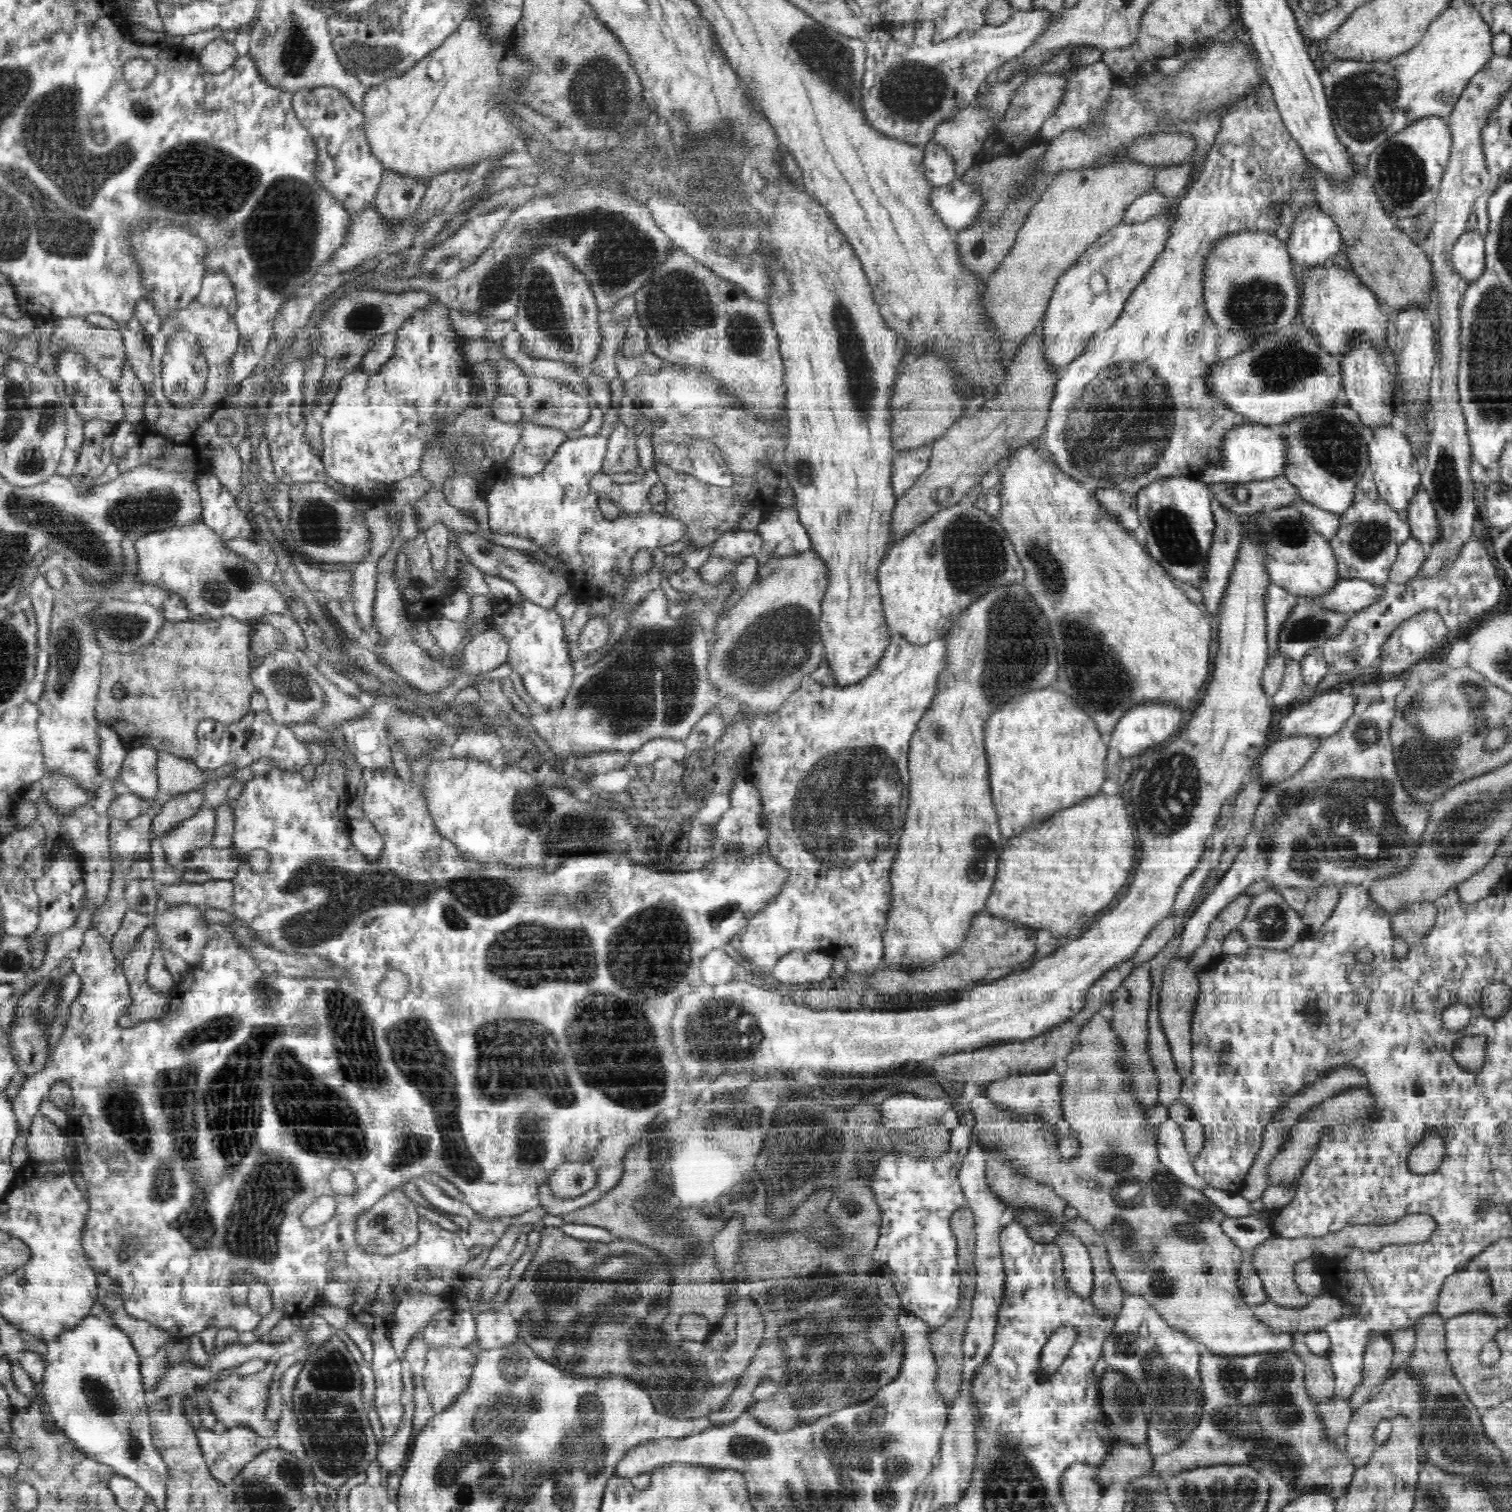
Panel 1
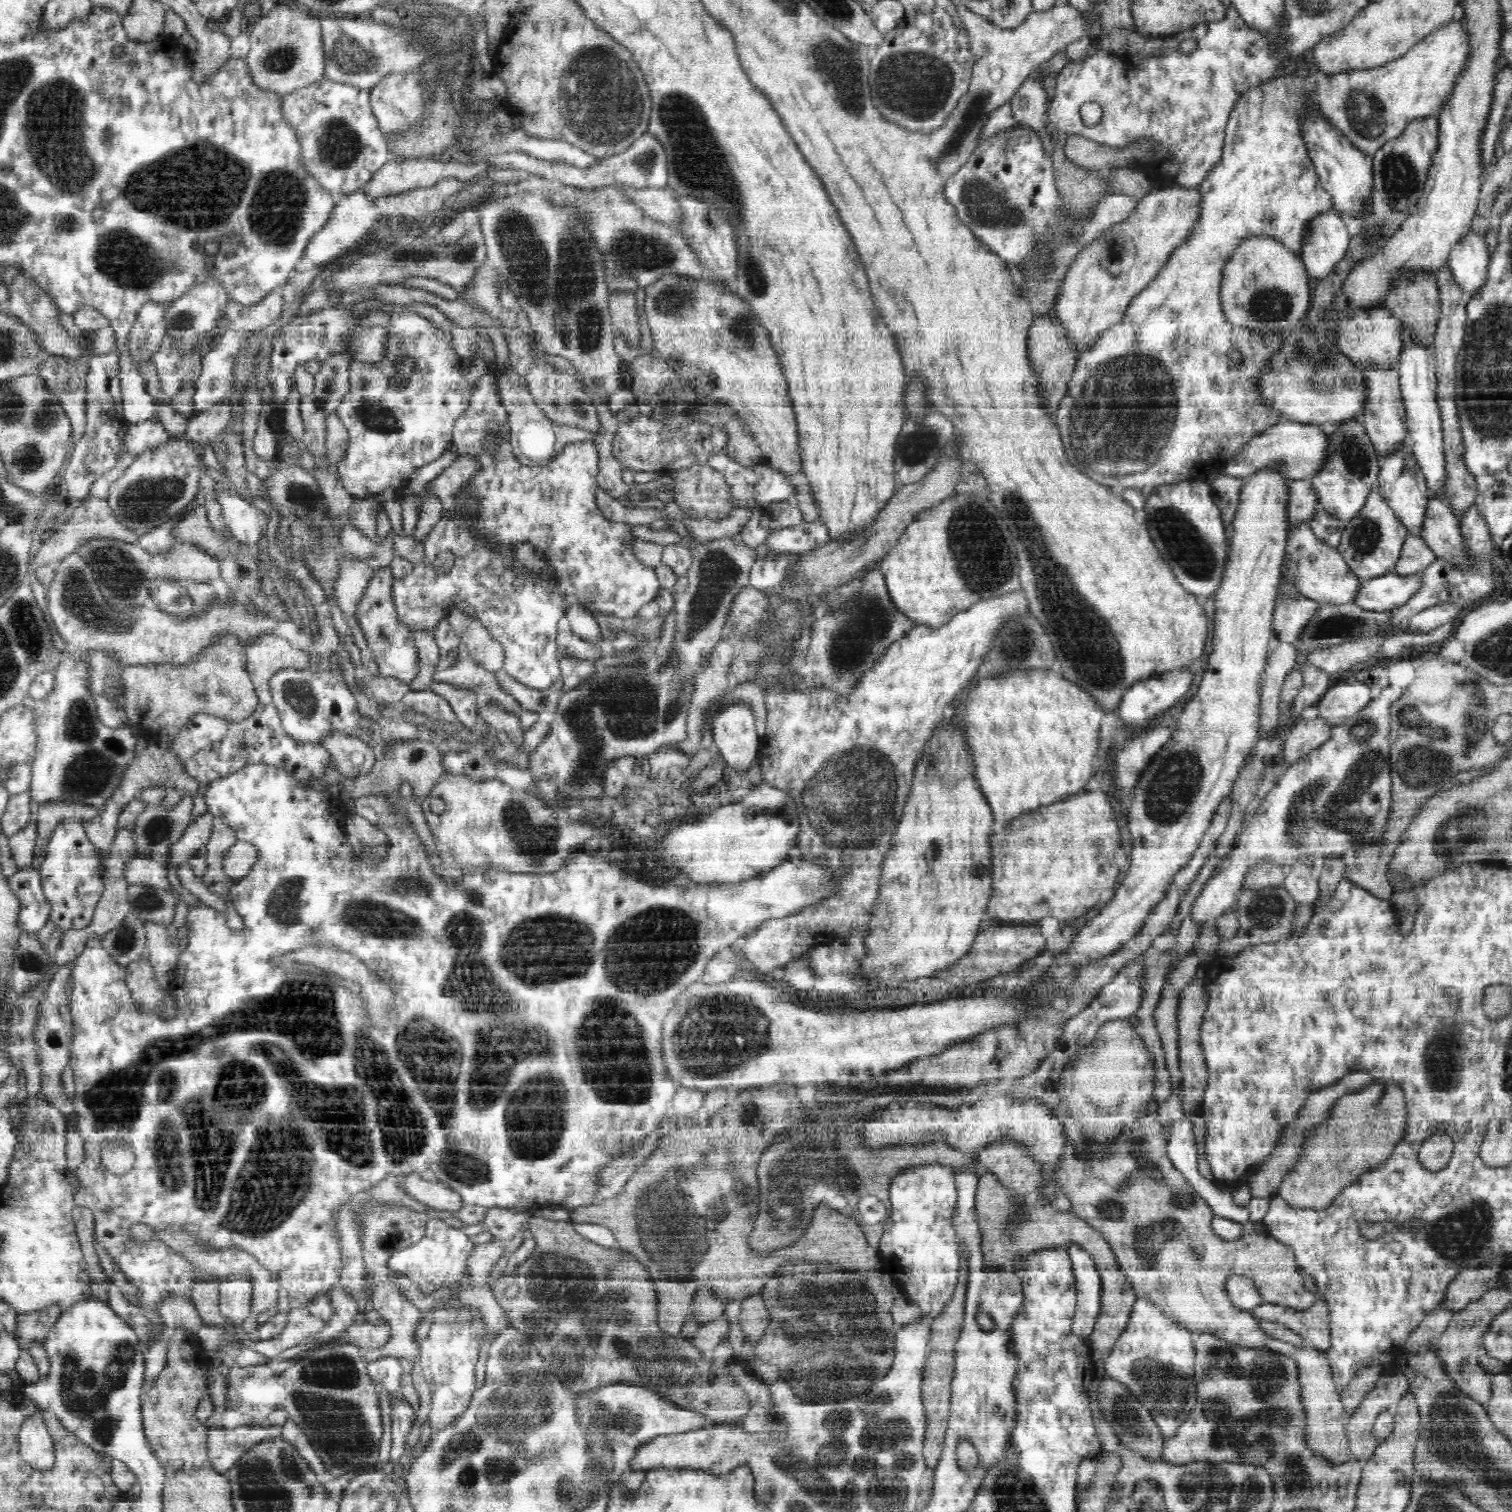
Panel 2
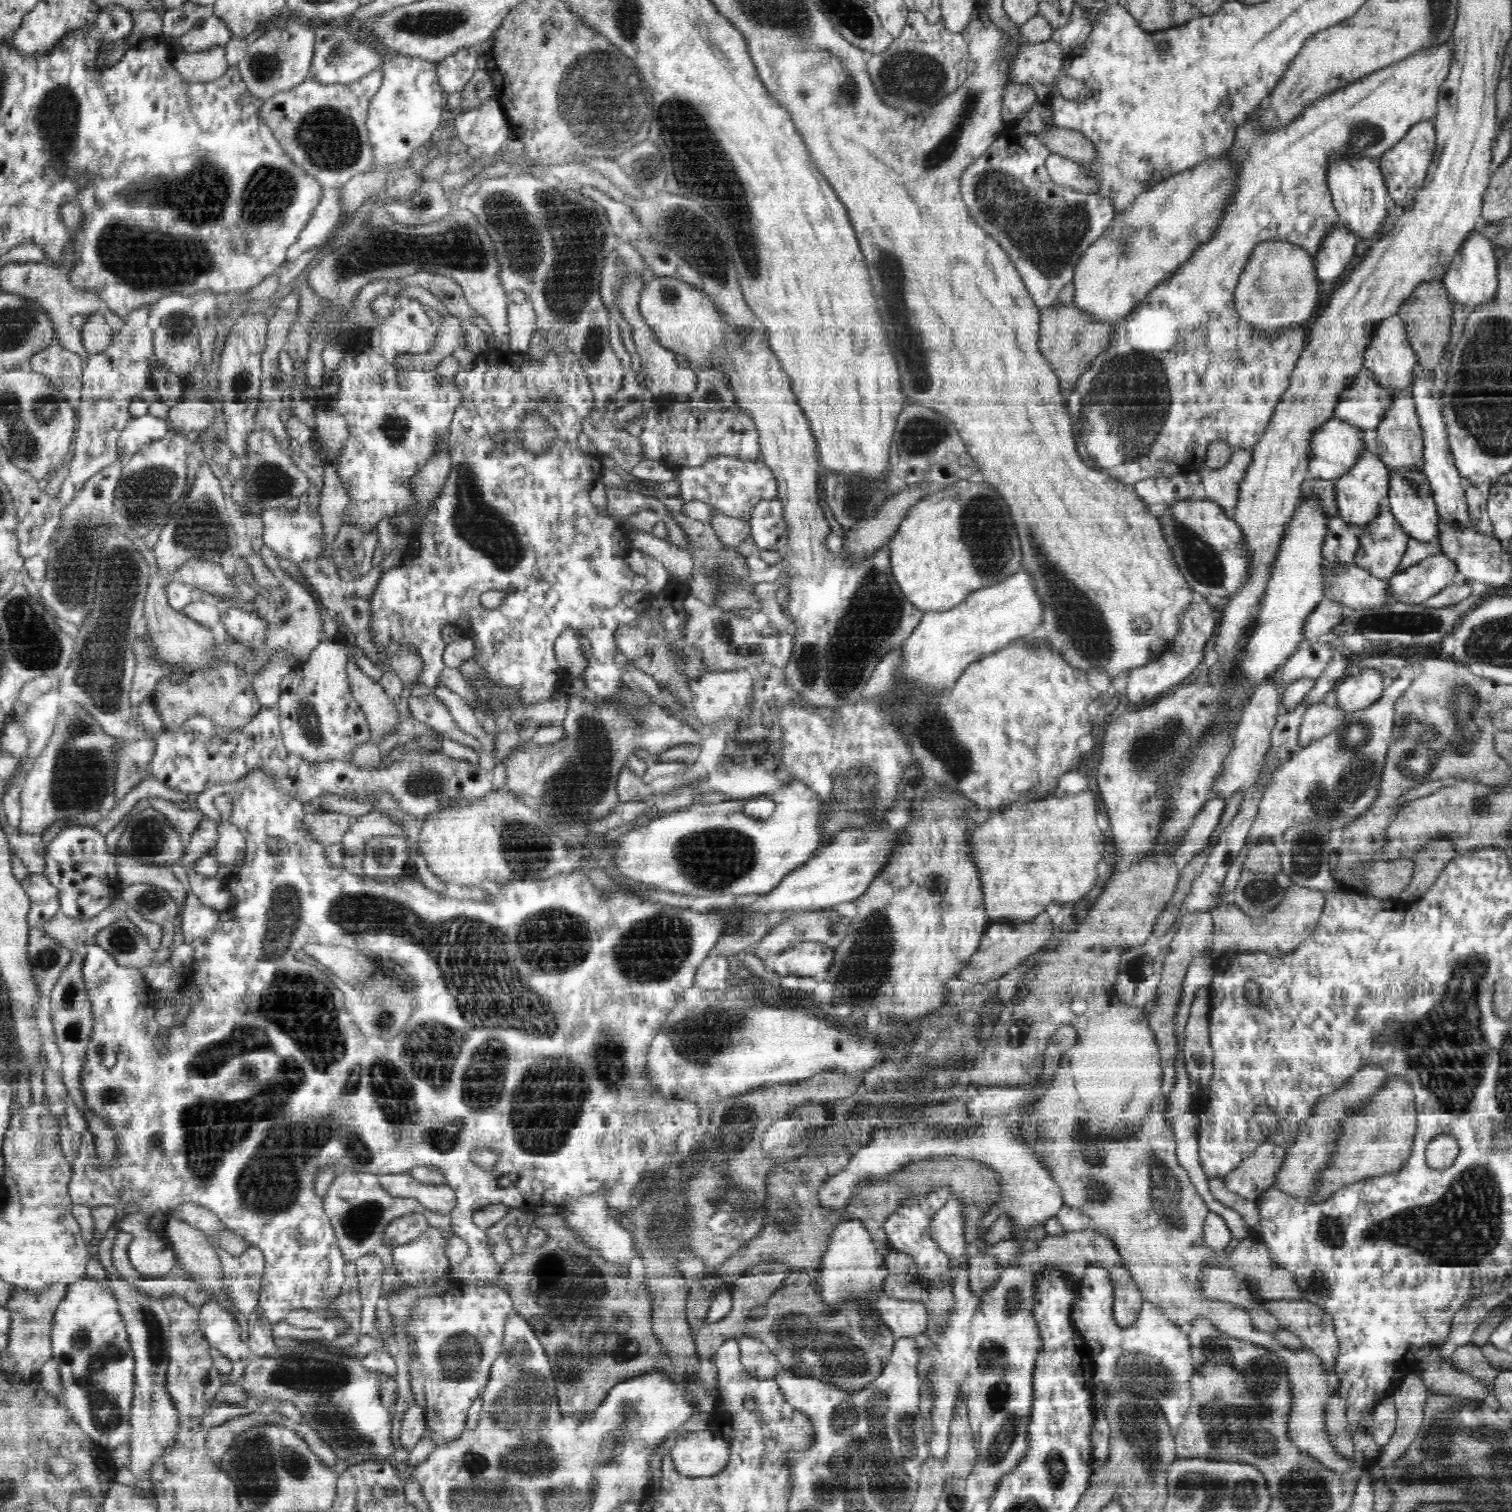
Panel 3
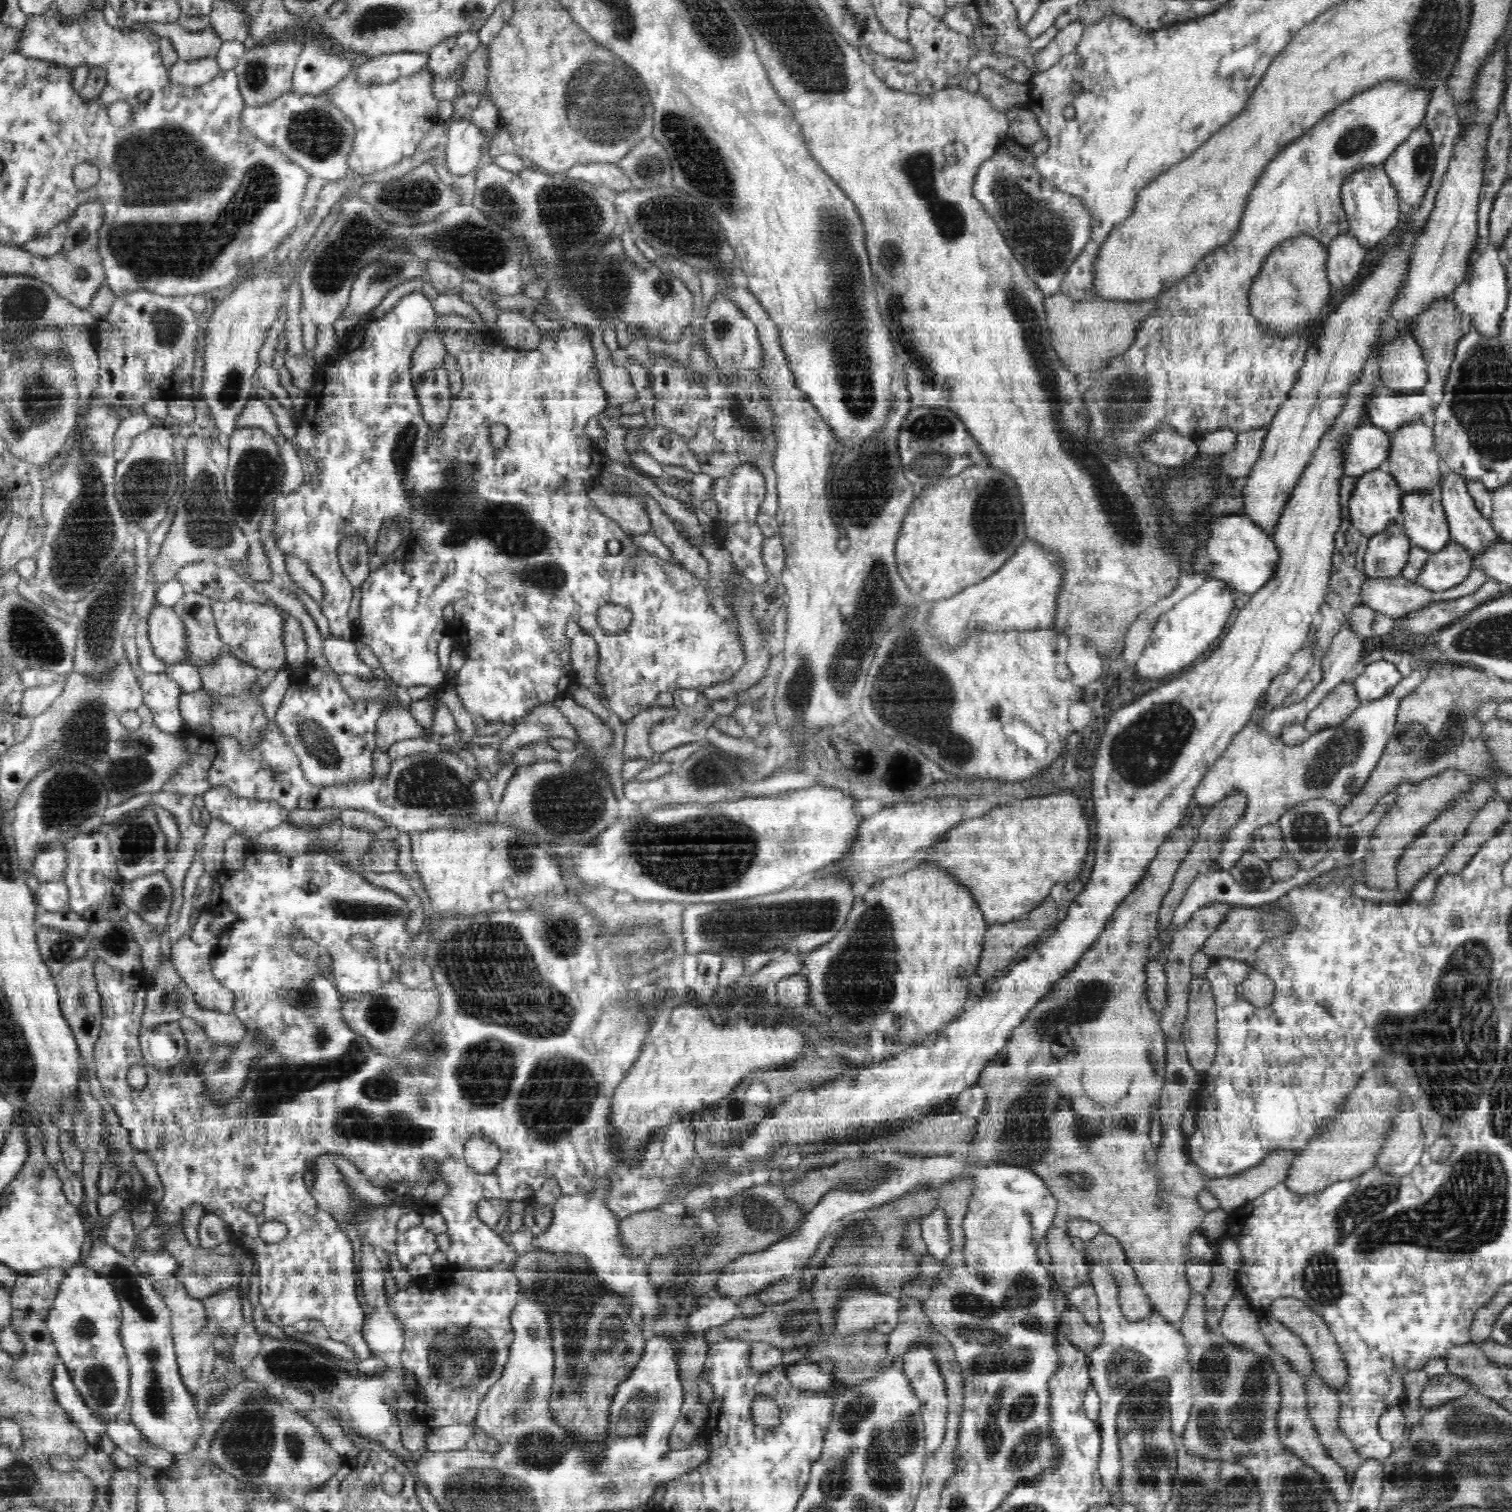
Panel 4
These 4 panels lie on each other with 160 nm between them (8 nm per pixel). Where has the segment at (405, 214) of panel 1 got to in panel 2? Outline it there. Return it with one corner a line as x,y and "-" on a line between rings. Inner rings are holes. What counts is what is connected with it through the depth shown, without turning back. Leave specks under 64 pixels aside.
455,156
444,159
427,158
427,159
406,159
403,162
390,160
388,161
372,178
370,182
360,188
360,192
368,197
380,198
385,196
398,196
406,190
416,190
416,188
430,188
443,178
456,177
461,181
468,181
480,172
477,165
468,166
460,162

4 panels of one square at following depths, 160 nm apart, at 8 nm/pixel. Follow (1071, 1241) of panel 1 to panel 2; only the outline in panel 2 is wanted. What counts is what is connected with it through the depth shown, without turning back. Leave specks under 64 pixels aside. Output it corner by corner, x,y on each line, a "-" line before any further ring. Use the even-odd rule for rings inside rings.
1074,1250
1071,1263
1077,1290
1077,1307
1071,1329
1076,1336
1088,1339
1093,1333
1096,1317
1100,1312
1101,1278
1096,1263
1088,1251

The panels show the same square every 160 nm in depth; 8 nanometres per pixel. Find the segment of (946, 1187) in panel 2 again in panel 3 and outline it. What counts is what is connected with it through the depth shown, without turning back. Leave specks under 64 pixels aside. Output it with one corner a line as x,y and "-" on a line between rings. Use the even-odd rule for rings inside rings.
939,1189
934,1193
926,1194
926,1196
906,1200
898,1210
887,1218
887,1223
884,1224
884,1230
887,1232
888,1240
891,1241
892,1248
912,1256
914,1262
916,1262
916,1275
927,1288
930,1287
933,1280
944,1277
950,1268
951,1256
944,1253
936,1244
936,1240
930,1237
932,1236
930,1220
951,1199
949,1193
948,1189

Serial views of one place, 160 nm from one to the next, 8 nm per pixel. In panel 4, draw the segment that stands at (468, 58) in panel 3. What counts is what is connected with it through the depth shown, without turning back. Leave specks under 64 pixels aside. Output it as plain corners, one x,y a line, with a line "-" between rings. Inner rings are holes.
462,32
462,34
450,36
432,48
428,54
427,68
438,79
450,79
457,74
456,70
462,70
462,72
466,70
468,56
476,52
478,46
480,46
478,33

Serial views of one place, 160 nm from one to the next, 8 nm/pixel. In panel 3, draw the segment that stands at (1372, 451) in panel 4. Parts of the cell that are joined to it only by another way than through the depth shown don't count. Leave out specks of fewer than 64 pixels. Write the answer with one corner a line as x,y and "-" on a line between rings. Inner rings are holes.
1332,419
1313,433
1311,444
1311,464
1307,471
1307,478
1332,480
1348,474
1359,463
1365,452
1365,441
1362,430
1358,425
1350,425
1340,419

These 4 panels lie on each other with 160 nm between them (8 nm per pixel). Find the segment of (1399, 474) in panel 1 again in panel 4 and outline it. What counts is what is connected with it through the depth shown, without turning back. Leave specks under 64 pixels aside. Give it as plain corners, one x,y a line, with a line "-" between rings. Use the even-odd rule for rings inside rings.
1403,495
1402,512
1396,522
1403,526
1412,545
1435,553
1448,546
1451,531
1443,502
1431,495

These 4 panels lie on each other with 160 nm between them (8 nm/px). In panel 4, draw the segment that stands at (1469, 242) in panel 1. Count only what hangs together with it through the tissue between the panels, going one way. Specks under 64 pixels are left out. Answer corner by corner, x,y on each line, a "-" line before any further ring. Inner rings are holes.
1478,238
1478,244
1471,256
1467,278
1451,292
1451,298
1457,304
1460,314
1470,316
1475,330
1482,335
1496,336
1500,332
1503,312
1507,310
1510,290
1506,286
1504,263
1499,259
1499,247
1487,238

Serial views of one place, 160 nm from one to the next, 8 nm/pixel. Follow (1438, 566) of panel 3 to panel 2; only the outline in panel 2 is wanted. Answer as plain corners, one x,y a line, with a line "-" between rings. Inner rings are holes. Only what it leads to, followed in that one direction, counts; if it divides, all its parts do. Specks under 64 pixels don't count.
1422,572
1408,576
1388,573
1362,581
1362,590
1354,603
1366,610
1391,611
1393,608
1402,607
1408,599
1420,592
1422,586
1424,586

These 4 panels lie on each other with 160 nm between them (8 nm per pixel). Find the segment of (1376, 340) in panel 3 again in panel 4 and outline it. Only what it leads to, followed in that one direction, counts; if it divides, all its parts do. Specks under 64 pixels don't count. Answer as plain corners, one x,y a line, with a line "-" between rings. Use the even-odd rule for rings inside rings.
1410,332
1384,346
1380,358
1382,386
1392,392
1421,392
1428,382
1427,361

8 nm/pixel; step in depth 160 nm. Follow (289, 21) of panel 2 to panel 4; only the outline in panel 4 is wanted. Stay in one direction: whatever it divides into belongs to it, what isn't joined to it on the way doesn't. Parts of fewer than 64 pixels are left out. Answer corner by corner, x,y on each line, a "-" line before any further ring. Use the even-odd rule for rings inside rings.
290,37
289,41
272,41
266,46
258,45
244,51
242,58
233,68
236,71
241,98
245,106
262,107
263,104
271,103
284,93
293,91
293,75
296,68
298,54
305,45
303,39

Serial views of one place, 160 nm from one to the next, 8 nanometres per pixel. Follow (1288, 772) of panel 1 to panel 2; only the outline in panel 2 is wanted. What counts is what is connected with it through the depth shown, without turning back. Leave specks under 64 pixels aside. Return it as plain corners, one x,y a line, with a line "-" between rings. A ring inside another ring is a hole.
1320,716
1294,724
1284,737
1283,760
1287,766
1296,764
1306,754
1324,744
1330,738
1331,730
1332,726

